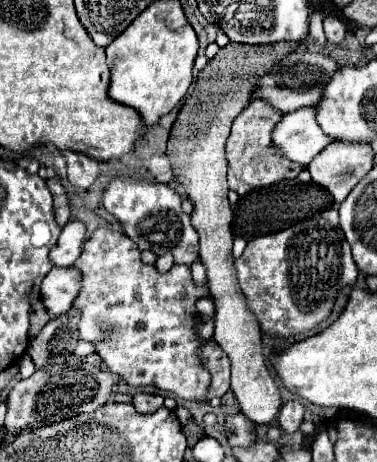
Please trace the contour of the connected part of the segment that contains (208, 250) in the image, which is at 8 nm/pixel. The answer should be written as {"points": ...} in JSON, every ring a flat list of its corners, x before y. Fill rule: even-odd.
{"points":[[280,40,276,44,246,46,230,42,222,48,208,66,198,74,198,80,184,100,182,110,172,126,166,156,172,166,176,182,184,188,194,210,190,214,192,226,200,236,200,262,206,268,206,284,214,302,214,340,226,352,232,364,232,392,246,418,256,424,270,424,276,420,276,412,282,404,278,388,266,368,262,354,262,336,252,312,244,304,244,294,234,272,232,258,232,208,228,202,226,172,228,162,224,144,230,134,232,122,252,102,254,88,262,76,282,58,302,48,302,44]]}

